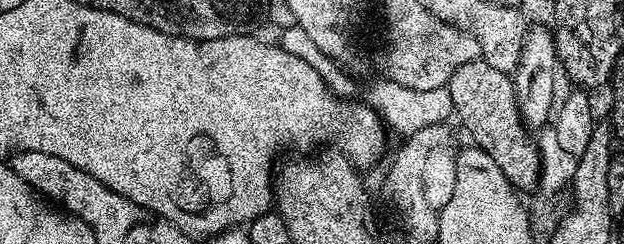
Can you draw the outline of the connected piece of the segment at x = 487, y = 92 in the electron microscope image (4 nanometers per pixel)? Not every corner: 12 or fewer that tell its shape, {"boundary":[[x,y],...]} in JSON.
{"boundary":[[479,60],[456,68],[456,118],[515,190],[542,161],[513,77]]}

